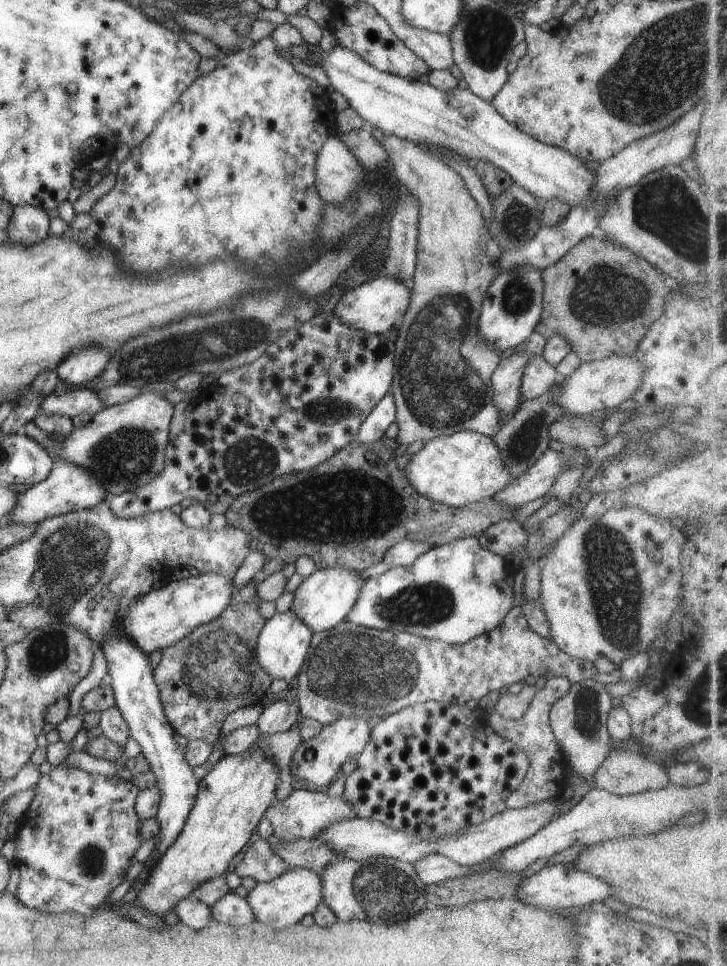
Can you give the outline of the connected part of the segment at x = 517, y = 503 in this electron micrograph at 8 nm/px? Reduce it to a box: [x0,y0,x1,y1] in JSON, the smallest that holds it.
[489,449,564,508]

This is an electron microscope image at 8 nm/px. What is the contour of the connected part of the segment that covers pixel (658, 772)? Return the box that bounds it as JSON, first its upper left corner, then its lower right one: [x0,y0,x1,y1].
[592,750,672,795]

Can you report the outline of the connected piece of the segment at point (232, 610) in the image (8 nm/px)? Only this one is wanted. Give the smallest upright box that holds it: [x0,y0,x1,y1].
[152,596,272,744]

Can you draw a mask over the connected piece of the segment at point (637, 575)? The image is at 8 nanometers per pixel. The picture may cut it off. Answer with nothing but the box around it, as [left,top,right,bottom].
[538,507,688,666]

